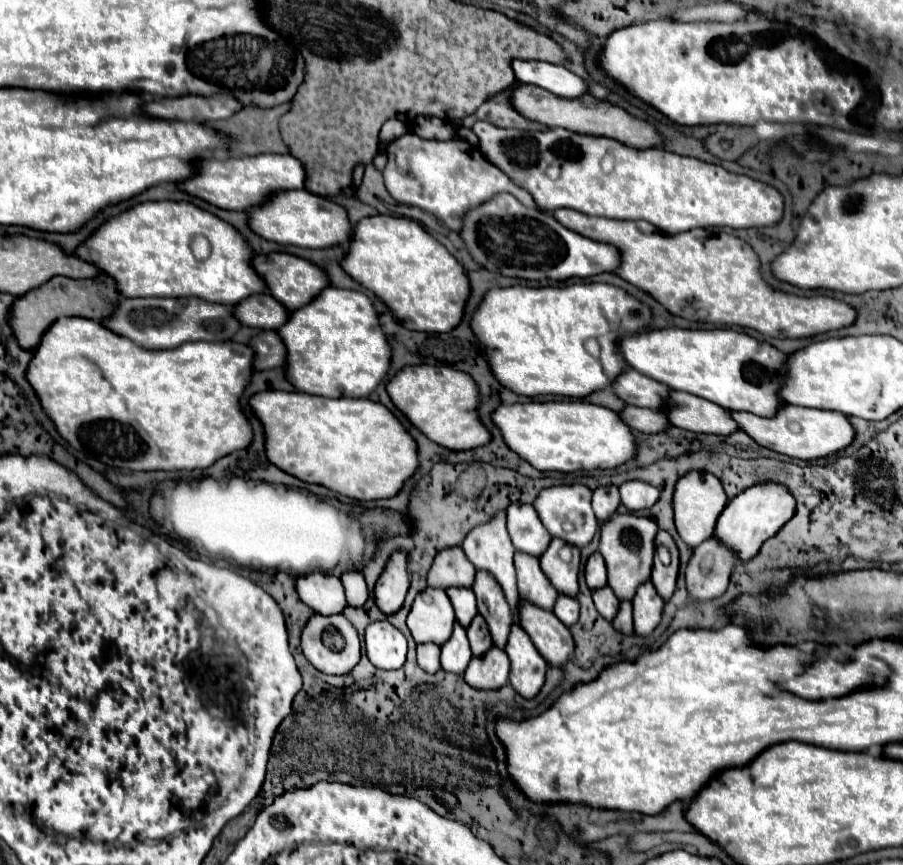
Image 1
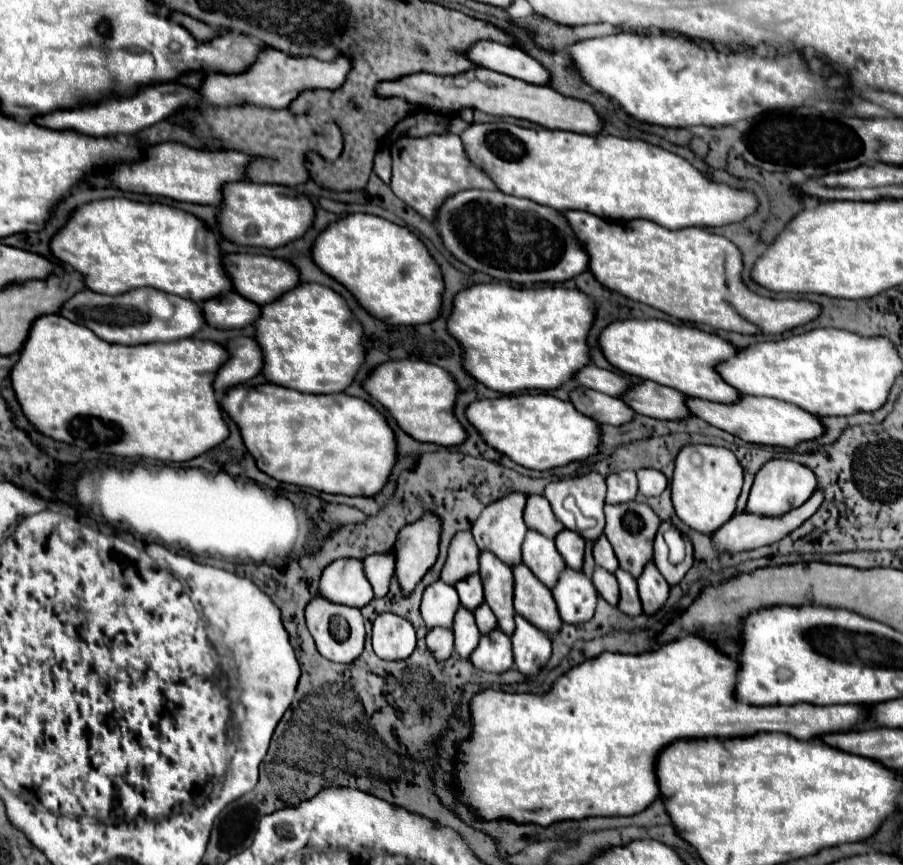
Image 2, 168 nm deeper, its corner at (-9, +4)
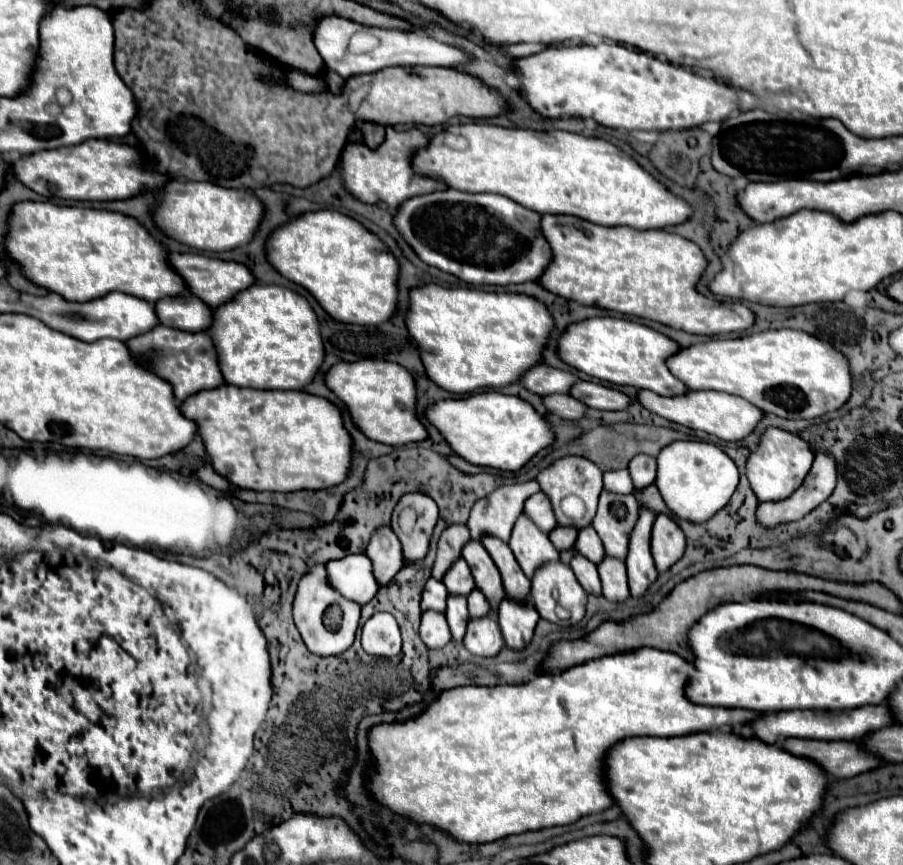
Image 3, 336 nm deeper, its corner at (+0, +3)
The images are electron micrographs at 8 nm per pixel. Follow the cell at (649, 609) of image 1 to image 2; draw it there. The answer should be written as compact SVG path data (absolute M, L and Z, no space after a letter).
M653 562L647 564L647 568L643 570L637 584L639 584L639 596L641 596L643 612L647 616L657 614L669 598L669 584L661 576L661 572L657 570L657 566Z

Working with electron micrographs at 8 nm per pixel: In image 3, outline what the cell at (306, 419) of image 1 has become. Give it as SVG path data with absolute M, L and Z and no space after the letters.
M220 385L218 389L208 389L202 393L194 393L194 397L188 397L182 405L180 411L184 413L186 419L194 419L198 425L198 433L204 441L204 449L206 449L206 457L212 465L212 469L226 477L232 485L240 487L240 489L252 489L252 491L280 491L280 493L288 493L288 491L302 491L302 489L326 489L332 485L338 485L346 479L348 467L350 467L350 455L352 455L352 447L350 447L350 435L346 433L346 429L342 427L342 417L340 411L326 399L304 393L304 391L258 391L258 389L242 389L242 387L234 387L234 385Z

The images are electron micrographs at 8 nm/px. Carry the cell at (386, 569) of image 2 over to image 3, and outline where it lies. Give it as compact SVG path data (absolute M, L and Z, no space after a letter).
M382 525L374 531L366 547L366 555L374 565L374 575L380 585L390 583L390 579L404 567L402 545L390 525Z

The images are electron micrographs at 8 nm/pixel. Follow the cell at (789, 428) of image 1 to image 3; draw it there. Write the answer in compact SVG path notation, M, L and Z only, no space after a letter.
M638 391L636 401L650 413L656 413L672 423L684 425L694 431L716 435L718 439L724 439L724 441L738 441L746 437L762 419L762 411L758 407L750 405L742 397L734 397L734 395L718 393L718 391L688 391L684 395L674 395L674 397L662 397L652 391Z

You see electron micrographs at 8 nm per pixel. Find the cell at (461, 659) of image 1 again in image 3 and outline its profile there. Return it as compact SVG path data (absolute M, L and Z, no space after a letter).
M448 595L448 601L446 601L446 619L448 619L448 625L450 625L450 631L452 631L452 639L454 641L462 641L464 639L464 633L466 633L466 627L468 627L468 607L466 607L466 597L454 597L454 595Z

